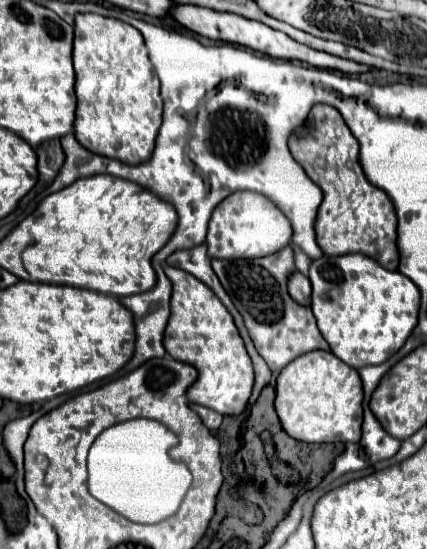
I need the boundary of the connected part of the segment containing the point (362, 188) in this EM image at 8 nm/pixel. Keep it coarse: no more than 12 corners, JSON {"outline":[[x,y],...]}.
{"outline":[[331,105],[289,139],[323,189],[317,243],[397,271],[397,215]]}

